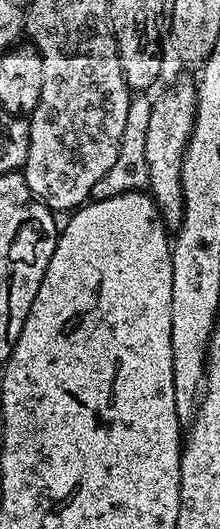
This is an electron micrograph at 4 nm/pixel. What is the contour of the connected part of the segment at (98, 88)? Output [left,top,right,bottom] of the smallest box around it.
[22,36,132,212]

